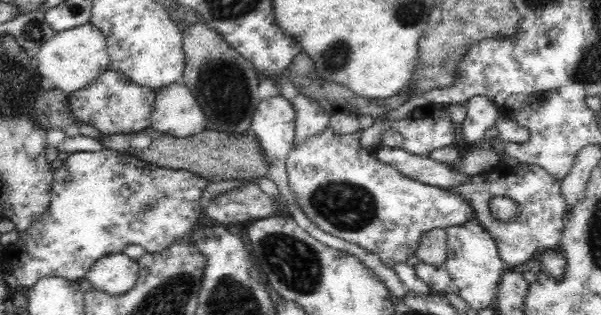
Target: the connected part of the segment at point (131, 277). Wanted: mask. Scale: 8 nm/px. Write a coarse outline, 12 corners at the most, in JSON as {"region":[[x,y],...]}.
{"region":[[124,251],[102,255],[85,276],[113,296],[136,286],[139,263]]}

